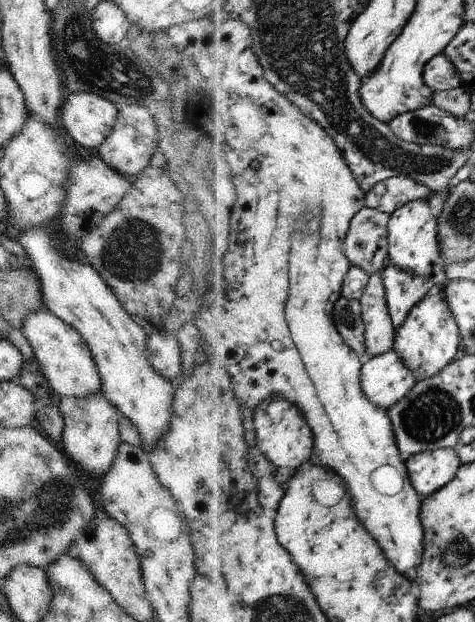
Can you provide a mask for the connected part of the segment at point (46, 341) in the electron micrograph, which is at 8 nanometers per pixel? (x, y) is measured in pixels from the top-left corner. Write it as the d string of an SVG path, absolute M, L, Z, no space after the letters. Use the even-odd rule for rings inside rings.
M42 309L27 315L21 332L28 340L44 377L60 397L87 398L102 389L98 366L80 333L59 317Z

